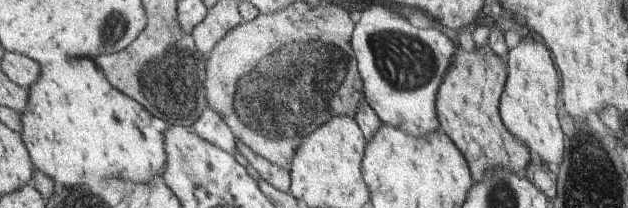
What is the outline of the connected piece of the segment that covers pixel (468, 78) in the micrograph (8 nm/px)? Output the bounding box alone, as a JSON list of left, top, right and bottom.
[438,47,532,181]

